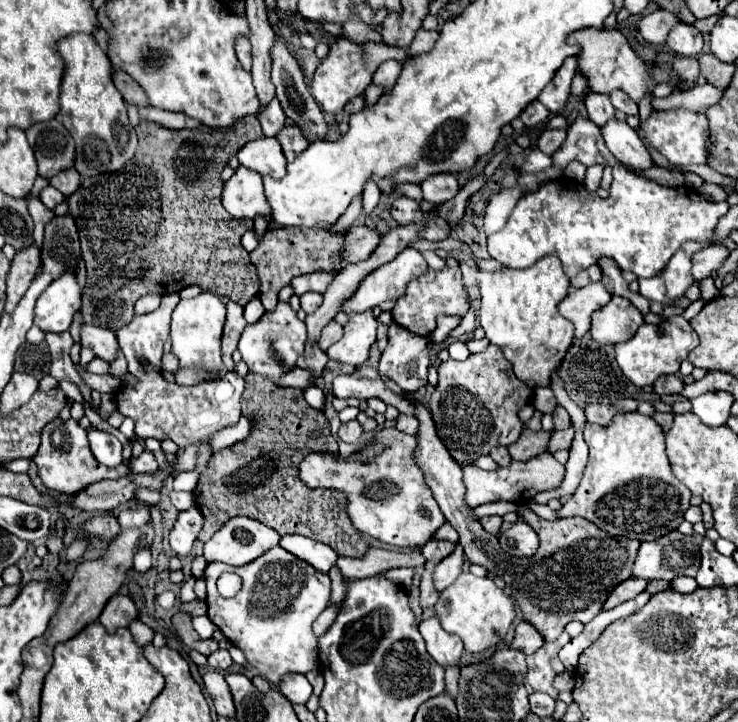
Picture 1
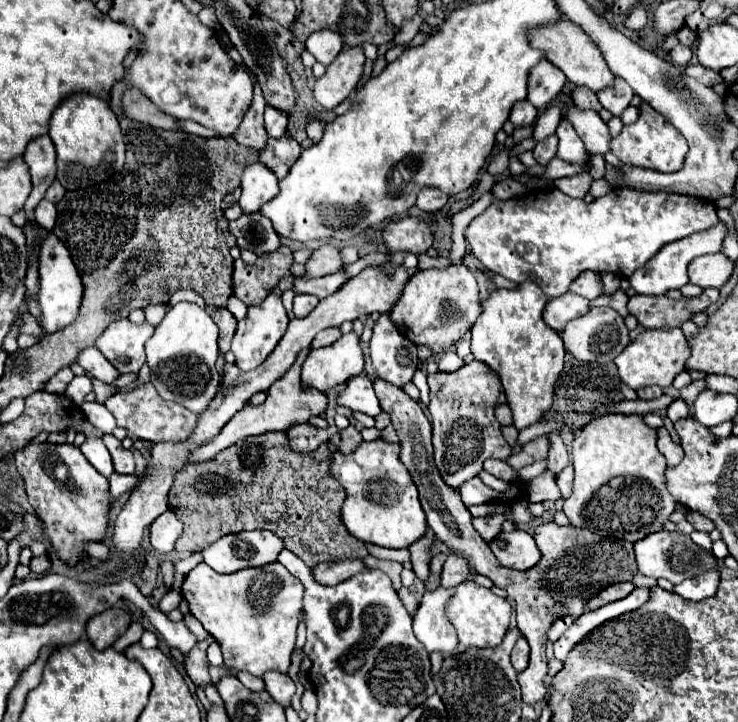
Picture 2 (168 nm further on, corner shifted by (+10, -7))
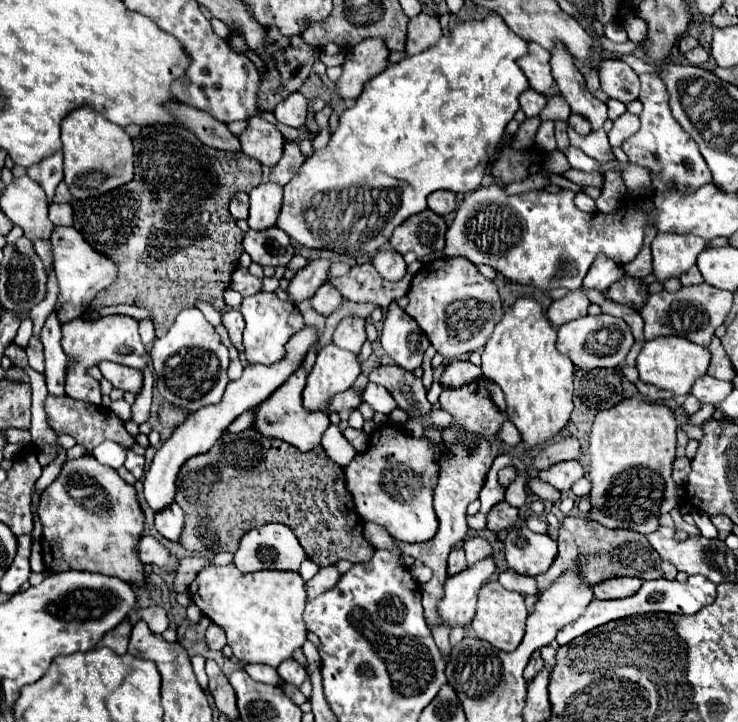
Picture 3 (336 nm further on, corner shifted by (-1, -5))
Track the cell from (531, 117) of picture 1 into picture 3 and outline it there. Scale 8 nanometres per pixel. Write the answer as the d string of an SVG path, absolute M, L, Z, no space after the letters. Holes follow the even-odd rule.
M527 89L527 91L519 97L519 103L521 103L521 109L523 109L523 113L525 113L527 117L537 117L537 115L543 111L543 107L547 105L547 99L545 99L545 95L539 95L537 91Z

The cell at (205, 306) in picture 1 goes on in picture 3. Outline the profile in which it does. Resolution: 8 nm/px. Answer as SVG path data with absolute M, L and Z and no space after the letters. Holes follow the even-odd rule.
M197 307L183 309L177 315L173 327L163 337L153 341L151 361L157 375L157 389L163 395L163 399L189 411L197 411L205 405L219 403L225 385L229 383L227 347L221 343L219 333Z

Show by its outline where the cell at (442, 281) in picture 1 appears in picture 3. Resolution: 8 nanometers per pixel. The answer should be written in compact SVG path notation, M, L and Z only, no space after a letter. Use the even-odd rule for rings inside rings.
M461 257L435 259L425 263L425 269L413 277L407 297L407 315L417 321L437 353L445 359L455 359L463 353L483 347L503 315L495 283L483 277L475 265Z

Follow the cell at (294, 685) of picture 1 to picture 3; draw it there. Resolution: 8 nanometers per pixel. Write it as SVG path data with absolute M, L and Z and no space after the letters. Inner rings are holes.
M287 659L277 667L277 673L281 675L281 679L285 683L291 683L295 687L301 687L301 683L307 679L307 671L295 661L295 659Z

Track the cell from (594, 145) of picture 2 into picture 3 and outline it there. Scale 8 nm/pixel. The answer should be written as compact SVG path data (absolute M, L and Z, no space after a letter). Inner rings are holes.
M561 45L551 51L551 69L553 79L559 85L561 95L569 103L571 111L585 117L593 131L601 129L607 119L607 105L587 91L581 71L577 69L569 51L565 51Z

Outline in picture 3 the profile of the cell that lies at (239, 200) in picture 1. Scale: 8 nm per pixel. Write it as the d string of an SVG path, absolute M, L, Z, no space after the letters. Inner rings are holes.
M267 227L263 231L249 229L243 239L243 249L251 255L253 261L273 267L287 265L295 255L289 235L279 227Z

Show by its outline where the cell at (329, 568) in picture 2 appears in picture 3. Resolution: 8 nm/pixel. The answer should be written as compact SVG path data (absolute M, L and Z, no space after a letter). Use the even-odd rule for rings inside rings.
M337 565L319 569L319 573L313 579L307 581L307 595L309 595L309 599L315 599L317 595L321 595L321 593L329 591L331 587L335 587L339 577L341 577L341 573L339 573Z

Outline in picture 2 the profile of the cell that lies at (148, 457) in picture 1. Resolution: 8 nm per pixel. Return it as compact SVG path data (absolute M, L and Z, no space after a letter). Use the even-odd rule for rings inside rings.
M104 435L102 439L104 439L104 445L108 447L108 451L112 455L116 473L126 473L126 475L134 473L134 457L132 457L132 453L126 451L122 447L122 443L114 435Z

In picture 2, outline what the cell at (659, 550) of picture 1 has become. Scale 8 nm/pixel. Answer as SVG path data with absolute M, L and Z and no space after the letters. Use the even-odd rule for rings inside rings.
M660 529L658 533L652 533L652 537L644 537L642 541L638 541L634 545L634 551L636 551L636 561L638 561L638 571L646 577L654 577L654 579L668 579L670 583L680 583L684 579L690 579L690 577L696 577L700 573L706 573L710 569L720 569L720 561L704 551L702 547L698 547L690 535L682 535L678 531L666 531L666 529Z

